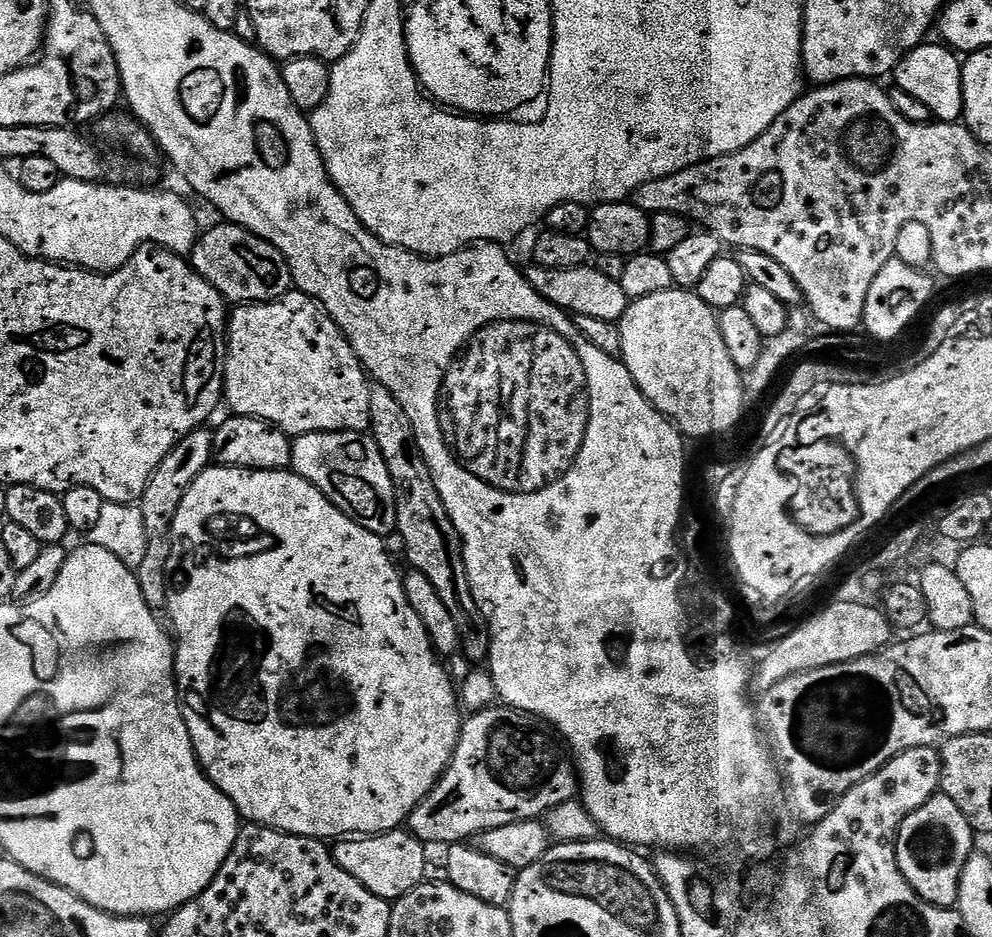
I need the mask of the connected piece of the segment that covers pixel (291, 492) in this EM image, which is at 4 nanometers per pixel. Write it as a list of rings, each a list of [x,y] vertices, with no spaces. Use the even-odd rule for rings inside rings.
[[[210,466],[210,467],[208,467],[208,469],[206,469],[206,470],[205,470],[205,472],[203,472],[203,473],[202,473],[202,474],[198,474],[198,478],[197,478],[197,479],[196,479],[196,481],[195,481],[195,482],[193,482],[193,483],[192,483],[192,485],[191,485],[191,486],[190,486],[190,490],[186,490],[186,498],[182,498],[182,506],[178,506],[178,510],[177,510],[177,511],[176,511],[176,517],[175,517],[175,518],[174,518],[174,522],[173,522],[173,523],[172,523],[172,535],[171,535],[171,538],[172,538],[172,549],[171,549],[171,550],[170,550],[170,558],[169,558],[169,559],[168,559],[168,613],[169,613],[169,614],[170,614],[170,618],[171,618],[171,619],[172,619],[172,627],[173,627],[173,629],[174,629],[174,647],[175,647],[175,649],[176,649],[176,689],[177,689],[177,690],[179,690],[179,692],[180,692],[180,709],[181,709],[181,710],[182,710],[182,714],[183,714],[183,715],[184,715],[184,721],[185,721],[185,722],[186,722],[186,730],[190,730],[190,742],[191,742],[191,743],[192,743],[192,745],[193,745],[193,746],[194,746],[194,750],[195,750],[195,751],[196,751],[196,757],[197,757],[197,758],[198,758],[198,762],[199,762],[199,763],[200,763],[200,769],[201,769],[201,770],[202,770],[202,771],[204,771],[204,772],[205,772],[205,774],[206,774],[206,775],[208,775],[208,777],[209,777],[209,778],[210,778],[210,782],[214,782],[214,786],[218,786],[218,790],[222,790],[222,794],[226,794],[226,798],[230,798],[230,802],[234,802],[234,806],[235,806],[235,807],[236,807],[236,809],[238,809],[238,810],[239,810],[239,811],[240,811],[240,814],[241,814],[241,817],[243,817],[243,819],[244,819],[244,820],[245,820],[245,821],[248,821],[248,822],[251,822],[251,823],[253,823],[253,824],[263,824],[263,825],[264,825],[264,827],[265,827],[265,828],[276,828],[276,829],[278,829],[278,830],[279,830],[279,831],[280,831],[280,832],[289,832],[289,833],[290,833],[290,834],[294,834],[294,835],[295,835],[295,836],[309,836],[309,837],[310,837],[310,838],[314,838],[314,839],[315,839],[315,840],[322,840],[322,841],[325,841],[325,842],[328,842],[328,841],[331,841],[331,840],[332,840],[332,839],[333,839],[333,838],[352,838],[352,837],[355,837],[355,836],[356,836],[356,835],[357,835],[357,834],[359,834],[359,835],[360,835],[360,836],[377,836],[377,834],[379,834],[379,833],[380,833],[380,832],[394,832],[394,831],[397,831],[397,829],[399,829],[399,828],[400,828],[400,827],[401,827],[401,825],[403,825],[403,824],[404,824],[404,823],[405,823],[405,821],[407,821],[407,818],[408,818],[408,816],[409,816],[409,814],[410,814],[410,813],[412,813],[412,812],[413,812],[413,810],[414,810],[414,809],[416,809],[416,808],[417,808],[417,807],[418,807],[418,805],[420,805],[420,804],[421,804],[421,803],[422,803],[422,801],[424,801],[424,800],[425,800],[425,799],[426,799],[426,797],[428,797],[428,796],[429,796],[429,794],[430,794],[430,793],[431,793],[431,792],[432,792],[432,788],[433,788],[433,786],[434,786],[434,785],[436,785],[436,783],[438,783],[438,781],[440,781],[440,777],[441,777],[441,776],[443,776],[443,774],[444,774],[444,771],[446,771],[446,770],[447,770],[447,768],[448,768],[448,763],[450,763],[450,762],[451,762],[451,760],[452,760],[452,755],[453,755],[453,754],[454,754],[454,750],[455,750],[455,749],[456,749],[456,743],[457,743],[457,742],[459,742],[459,741],[460,741],[460,725],[461,725],[461,723],[462,723],[462,705],[461,705],[461,697],[460,697],[460,696],[459,696],[459,695],[458,695],[458,688],[457,688],[457,685],[456,685],[456,684],[454,684],[454,685],[452,685],[452,680],[451,680],[451,678],[450,678],[450,677],[448,677],[448,672],[447,672],[447,670],[446,670],[446,669],[444,669],[444,668],[443,668],[443,666],[442,666],[442,665],[440,665],[440,663],[442,663],[442,660],[441,660],[441,657],[440,657],[440,656],[439,656],[439,655],[438,655],[438,653],[437,653],[437,650],[436,650],[436,647],[434,647],[434,645],[432,645],[432,639],[431,639],[431,638],[430,638],[430,634],[426,634],[426,626],[422,626],[422,618],[418,618],[418,614],[414,614],[414,606],[410,606],[410,602],[406,602],[406,590],[405,590],[405,589],[404,589],[404,578],[403,578],[403,575],[402,575],[402,572],[401,572],[401,569],[399,569],[399,570],[398,570],[398,569],[396,569],[396,564],[395,564],[395,562],[394,562],[394,561],[392,561],[392,556],[391,556],[391,554],[390,554],[390,553],[388,553],[388,548],[387,548],[387,546],[386,546],[386,545],[384,545],[384,544],[387,544],[387,543],[385,543],[385,541],[384,541],[384,540],[383,540],[383,539],[381,539],[381,537],[379,537],[379,536],[375,536],[375,535],[374,535],[374,533],[372,533],[372,532],[371,532],[371,531],[370,531],[370,530],[366,530],[366,529],[365,529],[365,528],[363,528],[363,527],[362,527],[362,526],[361,526],[361,525],[360,525],[360,524],[359,524],[359,523],[358,523],[358,522],[354,522],[354,521],[353,521],[353,520],[352,520],[352,519],[351,519],[351,518],[349,518],[349,517],[348,517],[348,516],[347,516],[347,514],[345,514],[345,513],[344,513],[344,512],[343,512],[343,511],[342,511],[342,510],[338,510],[338,506],[334,506],[334,505],[333,505],[333,504],[331,504],[331,503],[330,503],[330,502],[329,502],[329,501],[328,501],[328,499],[327,499],[327,498],[326,498],[326,494],[322,494],[322,490],[318,490],[318,489],[317,489],[317,488],[316,488],[316,487],[314,487],[314,485],[313,485],[313,484],[312,484],[312,483],[311,483],[311,482],[309,482],[309,480],[307,480],[307,479],[306,479],[306,478],[302,478],[302,477],[301,477],[301,476],[300,476],[300,475],[299,475],[299,474],[297,474],[297,472],[294,472],[294,471],[291,471],[291,470],[277,470],[277,471],[275,471],[275,472],[255,472],[255,470],[254,470],[254,469],[252,469],[252,468],[225,468],[225,467],[223,467],[223,466]]]

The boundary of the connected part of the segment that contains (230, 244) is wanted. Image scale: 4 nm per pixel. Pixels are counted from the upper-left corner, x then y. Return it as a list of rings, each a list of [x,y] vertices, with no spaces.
[[[220,222],[217,228],[209,232],[207,229],[196,241],[190,263],[198,275],[220,291],[225,301],[237,305],[277,300],[293,287],[292,275],[283,254],[270,242],[236,224]]]

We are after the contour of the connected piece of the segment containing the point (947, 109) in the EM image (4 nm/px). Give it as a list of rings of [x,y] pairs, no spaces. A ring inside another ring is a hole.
[[[925,42],[910,50],[900,59],[894,69],[895,87],[901,92],[910,94],[910,98],[918,98],[926,110],[939,123],[955,124],[964,115],[964,99],[962,98],[962,60],[953,49],[943,43]]]

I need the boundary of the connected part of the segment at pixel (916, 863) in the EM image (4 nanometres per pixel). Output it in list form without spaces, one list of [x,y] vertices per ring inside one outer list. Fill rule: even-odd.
[[[943,794],[931,796],[922,806],[910,814],[902,822],[896,835],[896,857],[898,870],[902,870],[904,880],[923,900],[939,908],[956,908],[956,899],[960,889],[962,870],[966,862],[973,856],[972,823]]]

